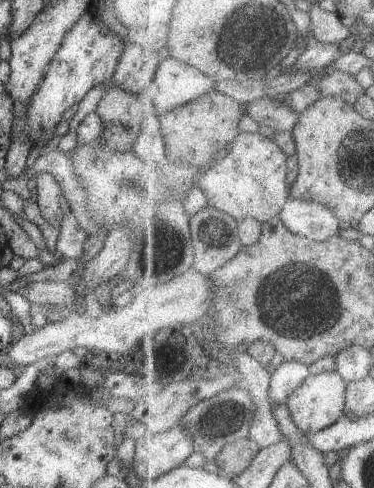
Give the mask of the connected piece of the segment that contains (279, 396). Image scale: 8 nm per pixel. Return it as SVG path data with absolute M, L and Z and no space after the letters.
M287 360L278 367L272 377L270 394L275 402L288 403L291 394L311 375L311 369L299 360Z

